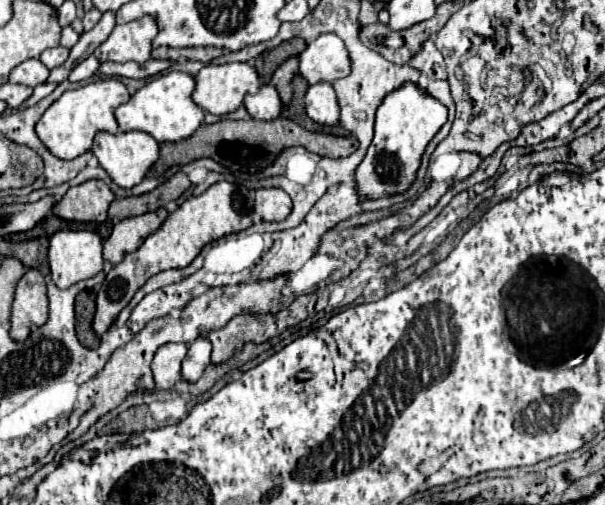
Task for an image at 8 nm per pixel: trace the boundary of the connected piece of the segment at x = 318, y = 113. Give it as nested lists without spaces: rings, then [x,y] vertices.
[[[317,82],[309,86],[303,96],[303,104],[311,120],[327,126],[339,122],[339,104],[337,104],[335,90],[329,82]]]

